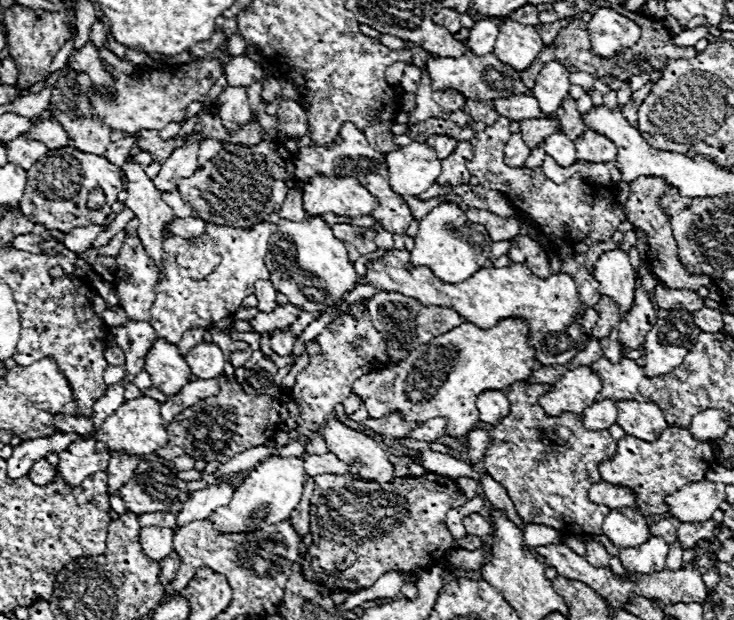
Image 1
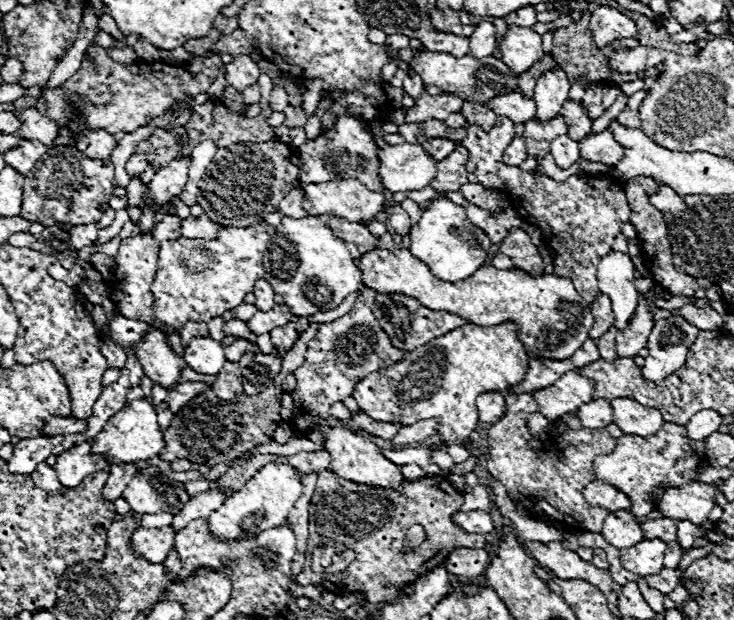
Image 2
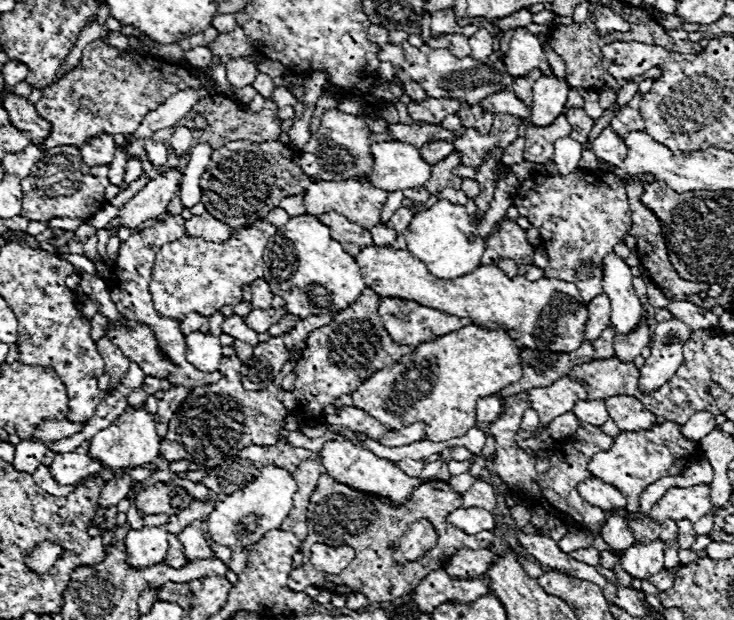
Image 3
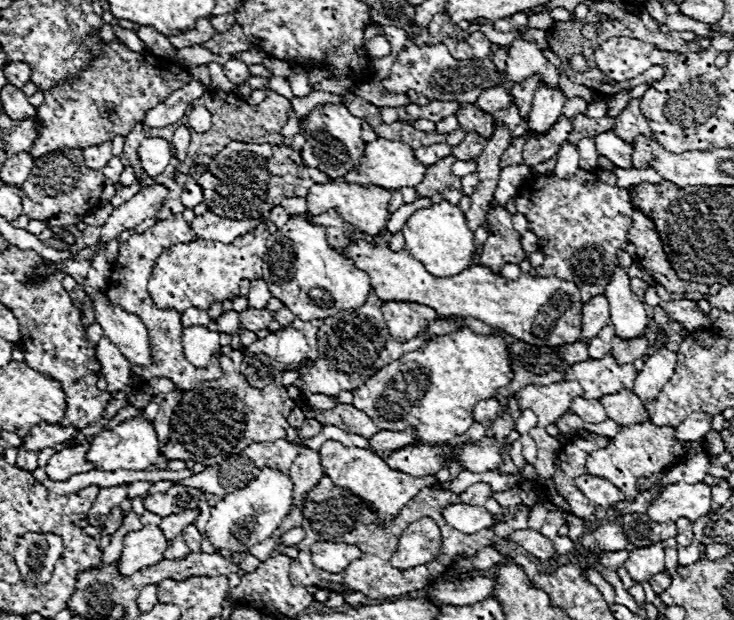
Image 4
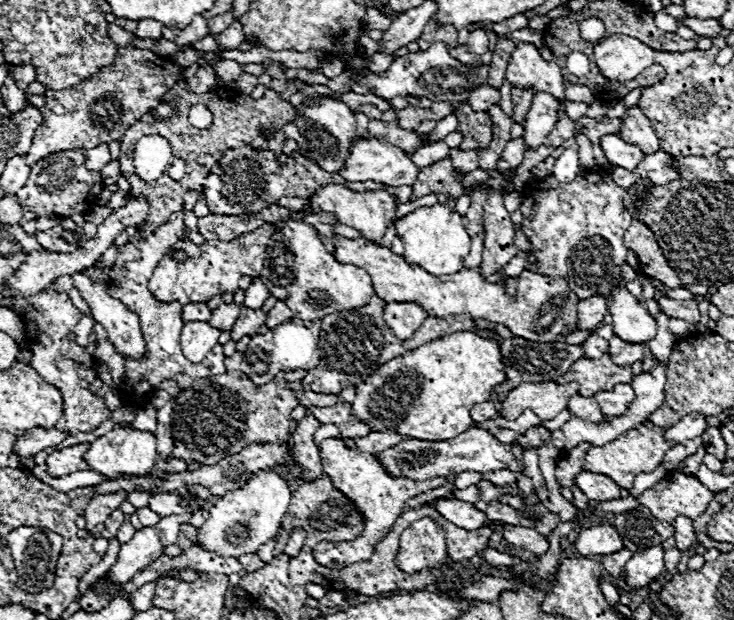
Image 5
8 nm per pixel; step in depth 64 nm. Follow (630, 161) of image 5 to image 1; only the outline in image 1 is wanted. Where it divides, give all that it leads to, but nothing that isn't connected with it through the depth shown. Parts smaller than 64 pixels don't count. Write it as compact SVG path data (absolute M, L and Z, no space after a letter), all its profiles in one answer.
M584 132L574 140L576 146L576 158L578 160L588 160L588 162L614 162L616 160L616 146L596 134L596 132Z

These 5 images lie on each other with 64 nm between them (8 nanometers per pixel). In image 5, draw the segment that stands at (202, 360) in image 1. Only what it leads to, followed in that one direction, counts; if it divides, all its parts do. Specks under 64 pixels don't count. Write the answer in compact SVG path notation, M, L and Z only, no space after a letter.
M188 322L180 336L184 356L190 362L200 364L206 358L206 354L218 344L218 336L220 330L212 328L208 322Z

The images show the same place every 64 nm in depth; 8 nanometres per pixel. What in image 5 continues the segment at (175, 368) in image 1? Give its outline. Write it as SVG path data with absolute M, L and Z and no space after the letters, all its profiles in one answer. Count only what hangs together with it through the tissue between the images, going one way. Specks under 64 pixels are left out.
M90 270L84 272L84 274L74 274L72 280L74 280L74 286L80 290L82 298L86 300L86 304L90 306L94 320L104 326L104 330L106 330L106 334L108 334L108 340L116 346L116 350L118 350L122 356L140 360L140 358L146 354L146 342L144 342L144 336L142 336L142 328L140 328L138 316L136 316L134 312L130 312L130 310L128 310L124 304L120 304L118 300L110 298L110 296L108 296L108 286L94 282L94 280L90 278Z

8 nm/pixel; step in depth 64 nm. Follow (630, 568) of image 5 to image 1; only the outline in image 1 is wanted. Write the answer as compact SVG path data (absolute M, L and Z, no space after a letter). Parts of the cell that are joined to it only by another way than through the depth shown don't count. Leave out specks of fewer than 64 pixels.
M652 536L644 546L636 548L620 548L620 562L626 570L638 572L638 574L654 574L666 568L666 556L668 556L668 544L660 536Z

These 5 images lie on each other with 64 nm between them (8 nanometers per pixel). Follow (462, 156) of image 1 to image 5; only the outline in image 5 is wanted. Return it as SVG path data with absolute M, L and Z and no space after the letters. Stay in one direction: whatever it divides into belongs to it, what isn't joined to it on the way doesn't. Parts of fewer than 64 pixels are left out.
M444 158L420 170L418 180L412 186L412 200L426 196L426 194L450 194L454 198L464 194L460 180L454 176L450 158Z

